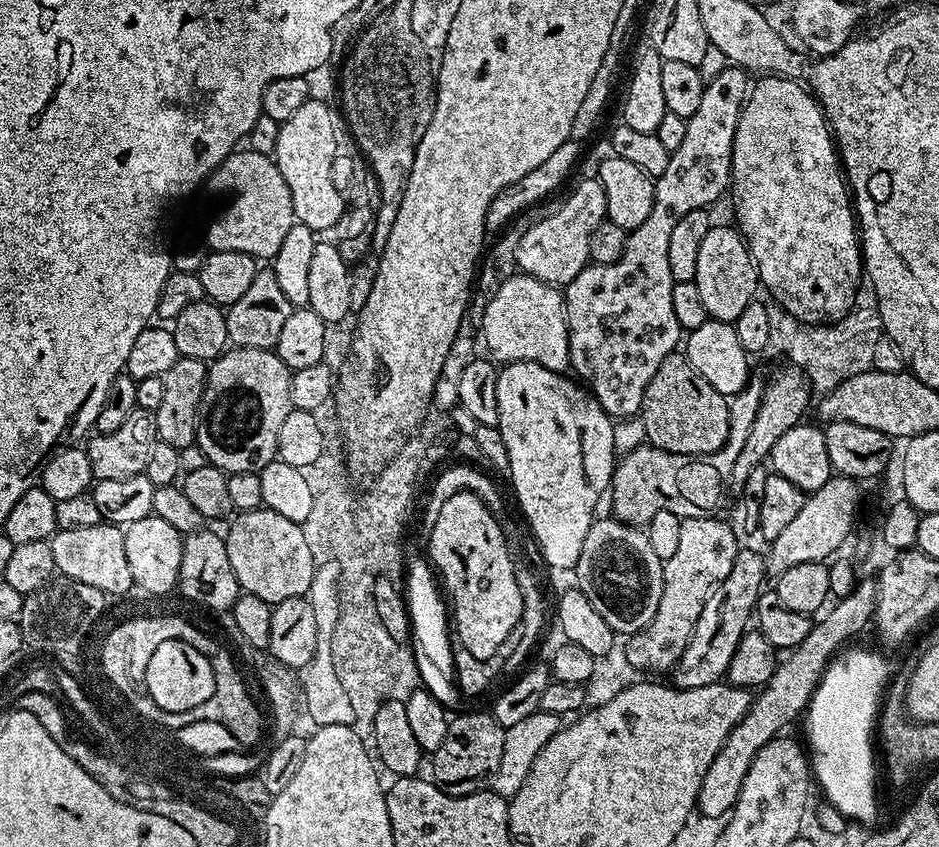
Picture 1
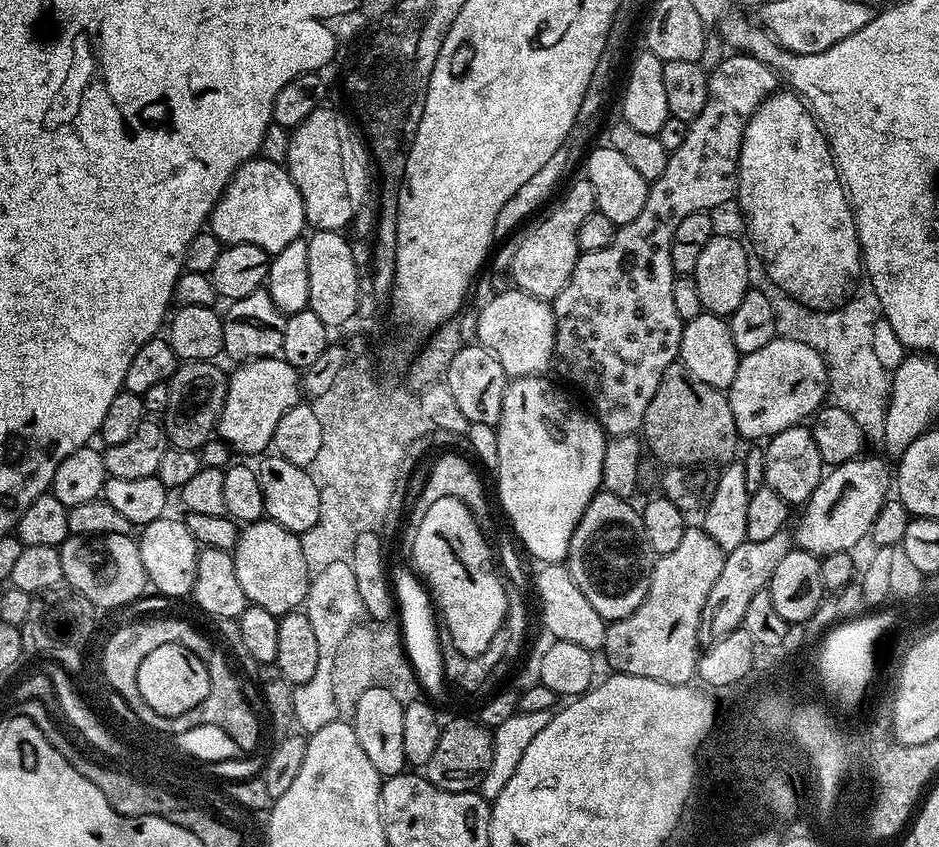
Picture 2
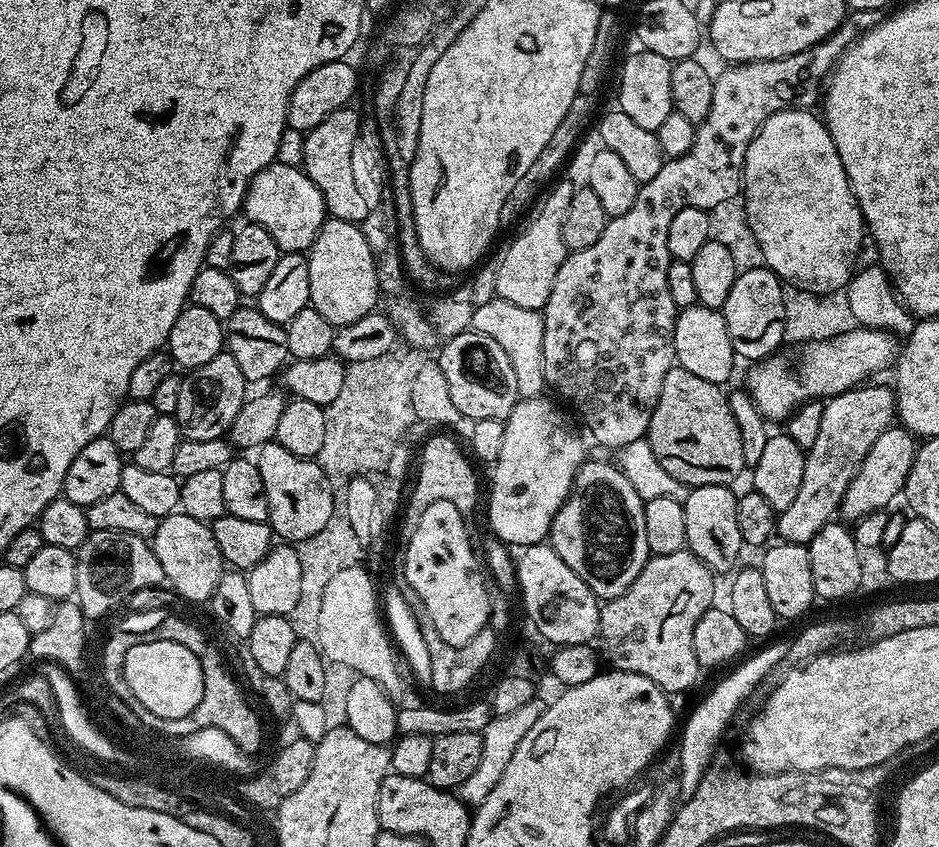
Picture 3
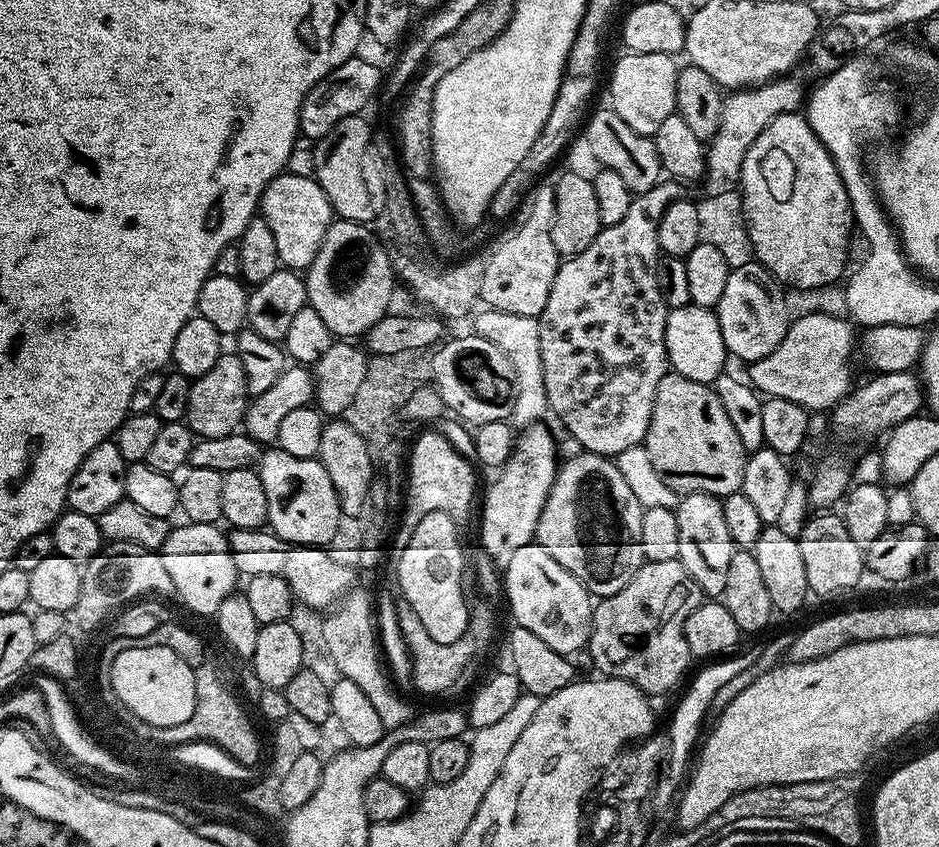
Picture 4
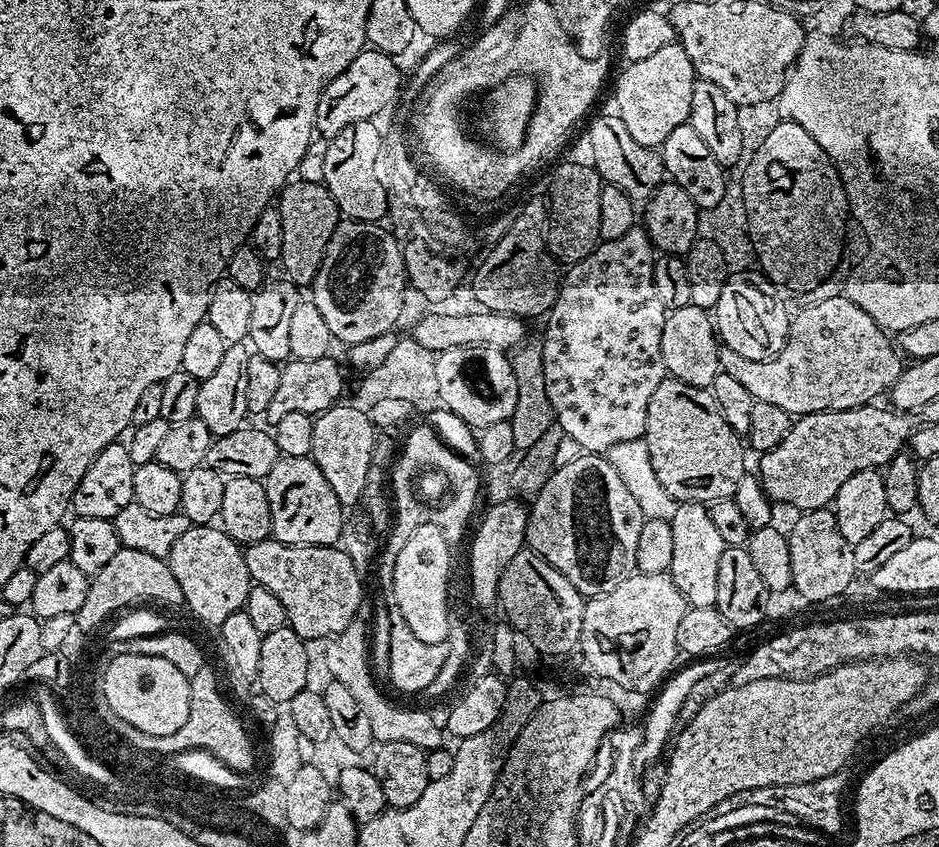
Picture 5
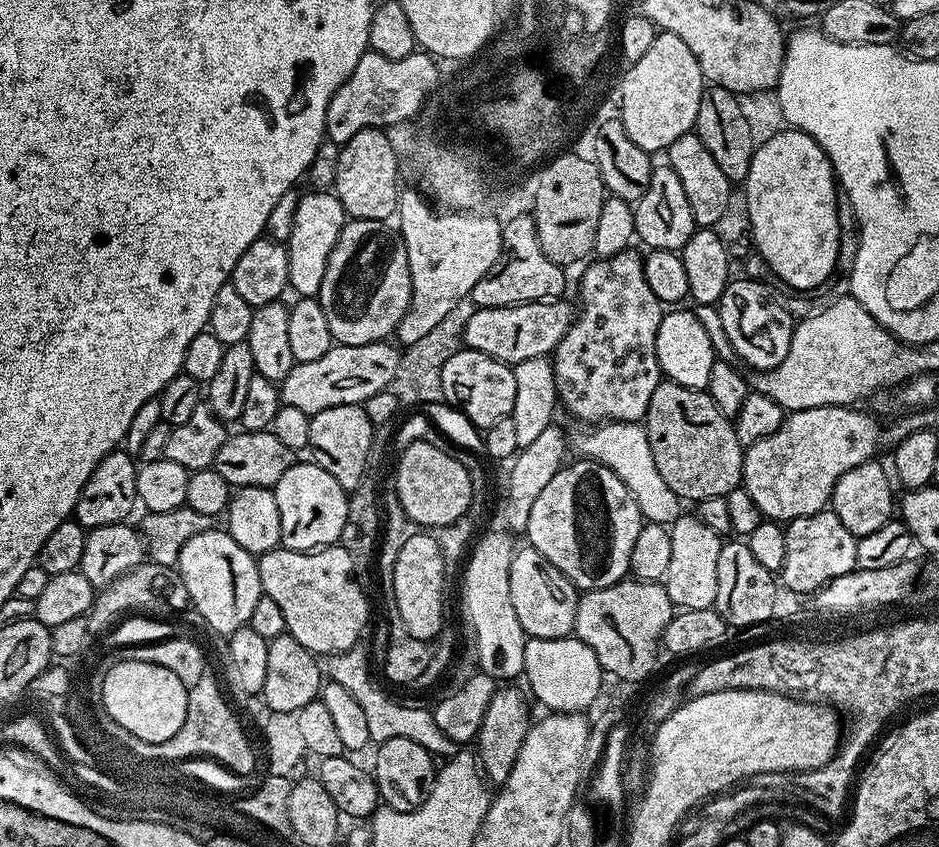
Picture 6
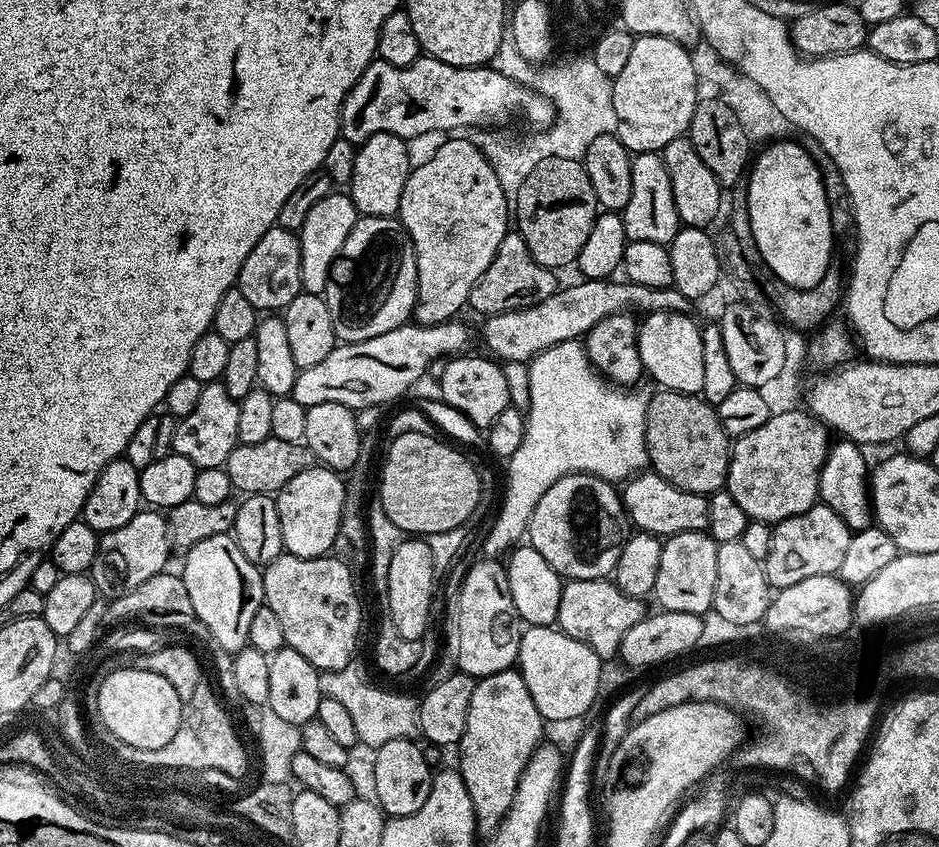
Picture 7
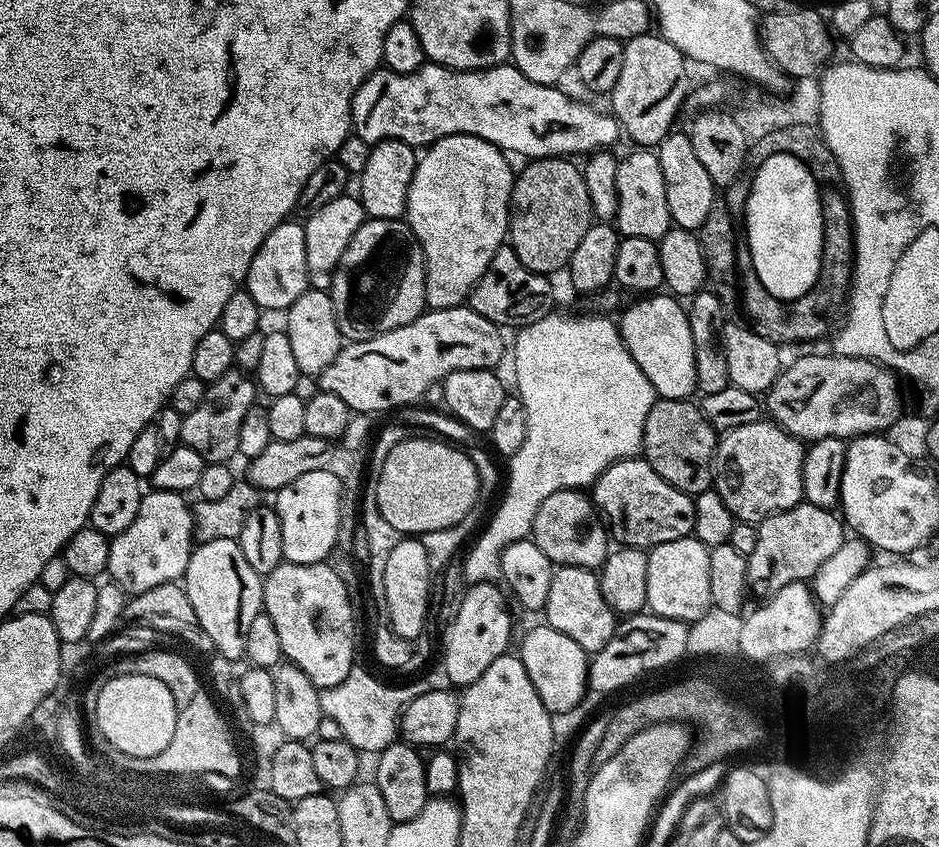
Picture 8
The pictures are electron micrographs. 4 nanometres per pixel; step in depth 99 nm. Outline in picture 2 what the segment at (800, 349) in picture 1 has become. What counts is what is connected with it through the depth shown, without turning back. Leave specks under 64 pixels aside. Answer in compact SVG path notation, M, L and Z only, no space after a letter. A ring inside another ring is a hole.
M752 250L747 256L748 285L760 292L774 306L777 335L805 342L824 356L828 366L828 402L831 407L846 411L864 432L865 439L883 443L886 432L885 410L891 391L890 370L882 366L874 351L874 326L881 313L881 303L871 285L861 285L842 307L819 311L786 294L769 276L765 263Z

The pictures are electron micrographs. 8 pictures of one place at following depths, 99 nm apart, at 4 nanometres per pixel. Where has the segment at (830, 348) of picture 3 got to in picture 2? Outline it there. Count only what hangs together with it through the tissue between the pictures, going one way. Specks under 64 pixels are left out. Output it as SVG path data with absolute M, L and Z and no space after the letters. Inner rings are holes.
M777 335L766 346L741 355L734 382L726 389L737 437L752 440L748 442L764 442L782 430L797 427L806 416L820 411L828 400L828 390L824 356L805 342Z

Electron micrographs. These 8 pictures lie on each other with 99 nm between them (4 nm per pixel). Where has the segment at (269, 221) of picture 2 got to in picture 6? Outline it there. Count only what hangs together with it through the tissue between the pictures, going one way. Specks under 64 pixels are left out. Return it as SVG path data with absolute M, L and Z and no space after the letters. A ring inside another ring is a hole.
M308 190L300 197L294 214L294 230L286 242L290 258L288 287L300 298L316 298L320 295L322 278L326 274L326 262L338 242L346 223L342 202L332 190Z

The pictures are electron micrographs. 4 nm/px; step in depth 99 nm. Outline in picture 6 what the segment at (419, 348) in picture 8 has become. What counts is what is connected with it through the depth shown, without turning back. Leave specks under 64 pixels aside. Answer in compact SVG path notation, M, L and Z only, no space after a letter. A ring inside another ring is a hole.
M388 342L336 344L326 354L322 354L322 358L318 358L314 362L297 363L290 370L290 374L286 374L286 378L279 381L281 401L309 414L343 404L363 405L372 395L383 392L389 387L401 366L401 353L399 351L396 353L390 345L391 343Z

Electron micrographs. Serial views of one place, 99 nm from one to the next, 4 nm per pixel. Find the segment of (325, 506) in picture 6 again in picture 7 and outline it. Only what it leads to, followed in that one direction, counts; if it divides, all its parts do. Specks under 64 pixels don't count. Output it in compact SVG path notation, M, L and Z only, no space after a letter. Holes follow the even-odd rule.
M313 466L294 474L283 490L275 493L278 518L282 526L284 552L289 556L314 558L333 551L332 543L340 536L345 481L325 466Z

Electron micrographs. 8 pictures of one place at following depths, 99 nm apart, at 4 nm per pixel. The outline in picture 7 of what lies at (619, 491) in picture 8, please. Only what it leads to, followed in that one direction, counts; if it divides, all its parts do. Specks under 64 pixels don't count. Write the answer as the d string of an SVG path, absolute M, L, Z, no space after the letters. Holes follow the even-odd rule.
M645 470L627 481L622 488L622 499L631 527L651 536L667 538L683 532L702 532L708 527L708 496L703 492L682 490L651 470Z

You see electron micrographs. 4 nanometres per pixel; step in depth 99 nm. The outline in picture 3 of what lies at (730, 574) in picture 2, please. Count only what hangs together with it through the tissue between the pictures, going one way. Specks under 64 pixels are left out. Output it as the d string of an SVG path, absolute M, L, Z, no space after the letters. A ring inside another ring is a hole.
M877 382L851 388L831 397L824 404L822 426L814 446L807 449L802 470L802 486L786 510L776 518L776 536L786 544L808 545L837 515L850 482L858 474L866 454L878 442L887 428L896 420L896 394L891 387L883 388Z

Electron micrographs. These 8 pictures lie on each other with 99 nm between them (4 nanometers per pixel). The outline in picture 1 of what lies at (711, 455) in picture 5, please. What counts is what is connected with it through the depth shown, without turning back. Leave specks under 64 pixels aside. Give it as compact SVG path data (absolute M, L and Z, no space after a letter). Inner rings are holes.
M673 354L664 359L654 378L650 378L638 416L644 421L647 443L653 448L704 458L712 454L708 452L719 453L724 447L730 404L702 374L698 374L698 370L694 370L694 366L690 366L687 355Z

